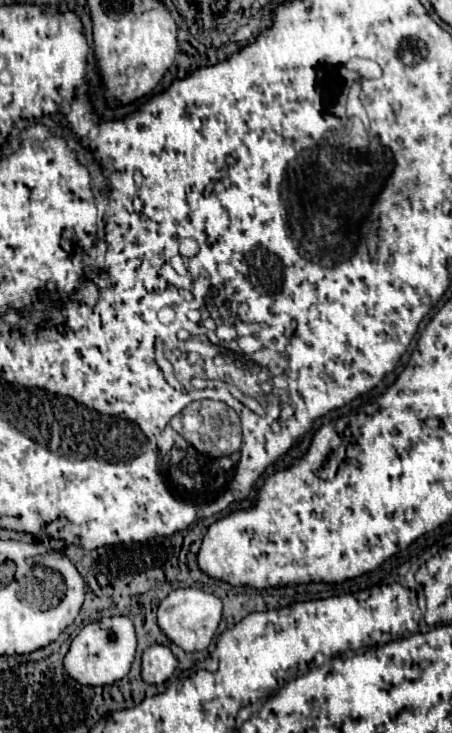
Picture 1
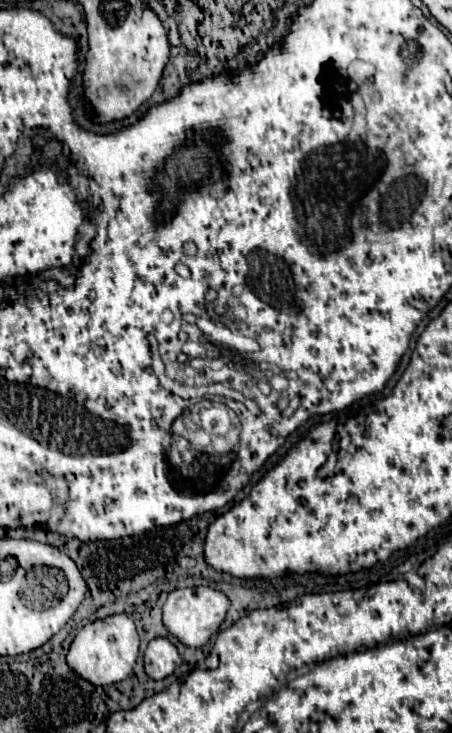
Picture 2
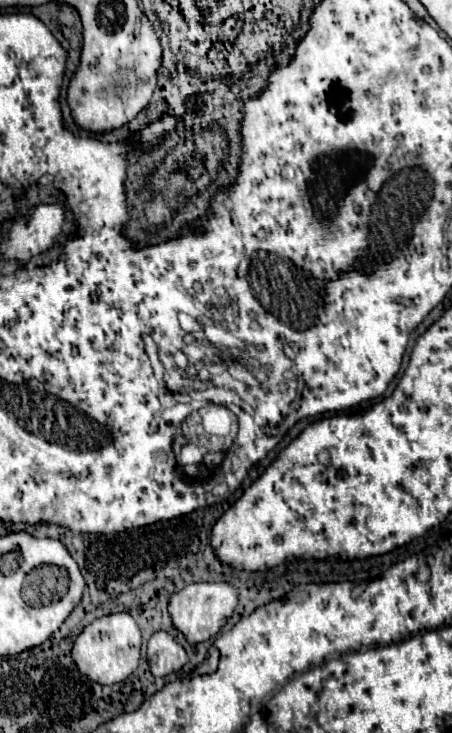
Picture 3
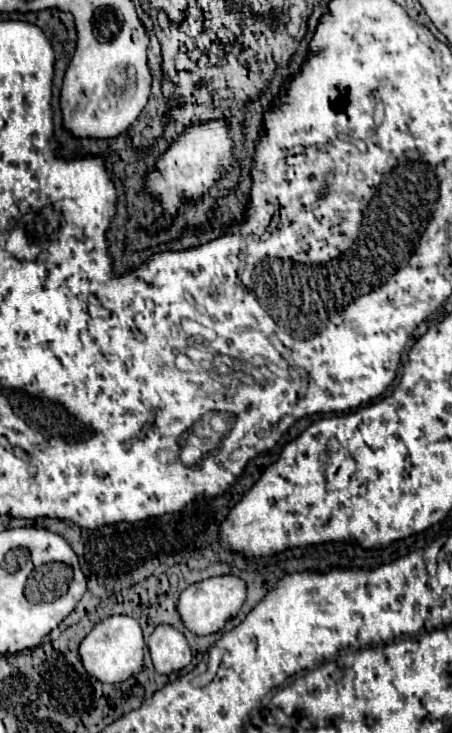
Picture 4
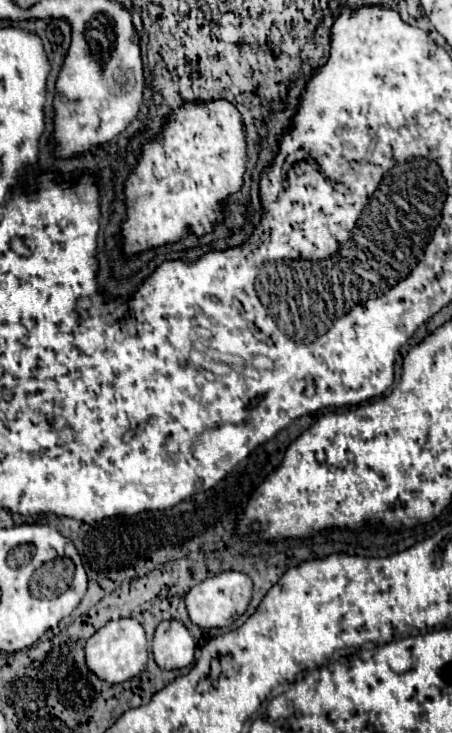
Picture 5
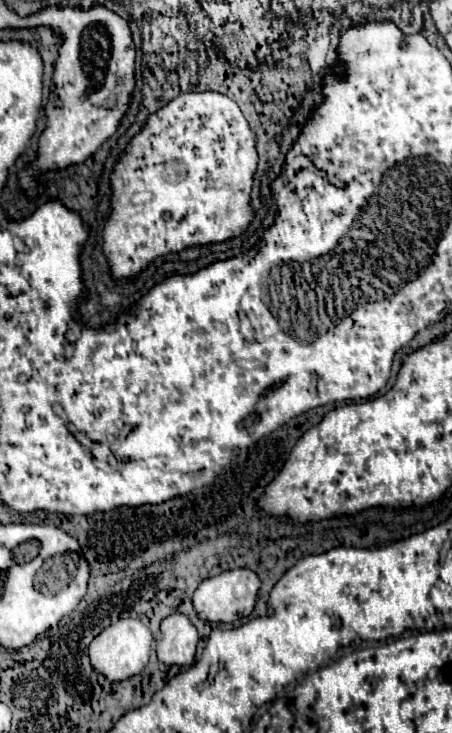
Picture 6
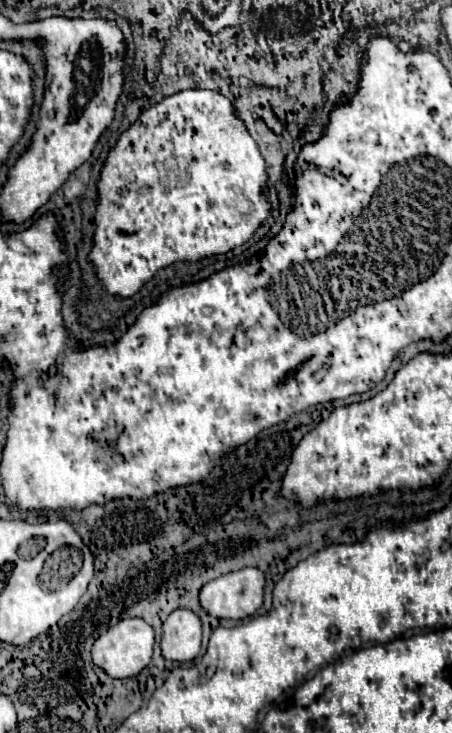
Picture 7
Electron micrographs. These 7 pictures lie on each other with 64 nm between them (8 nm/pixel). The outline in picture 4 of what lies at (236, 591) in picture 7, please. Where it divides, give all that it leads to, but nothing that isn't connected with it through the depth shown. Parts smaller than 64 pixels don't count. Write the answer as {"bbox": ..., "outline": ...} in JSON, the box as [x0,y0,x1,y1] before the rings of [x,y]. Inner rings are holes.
{"bbox":[176,576,246,636],"outline":[[[218,576],[218,578],[208,578],[196,584],[190,584],[184,592],[178,596],[176,610],[180,614],[182,624],[194,632],[196,636],[208,636],[224,628],[224,624],[234,618],[240,610],[240,606],[246,600],[246,584],[236,578],[236,576]]]}

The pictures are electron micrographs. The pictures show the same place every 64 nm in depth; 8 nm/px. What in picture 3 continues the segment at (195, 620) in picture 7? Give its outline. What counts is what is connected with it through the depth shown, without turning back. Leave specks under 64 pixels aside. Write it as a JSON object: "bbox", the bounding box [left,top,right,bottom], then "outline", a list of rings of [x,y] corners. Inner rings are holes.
{"bbox":[146,632,188,676],"outline":[[[166,632],[152,634],[152,638],[148,642],[146,658],[150,664],[152,676],[168,676],[168,674],[180,670],[188,662],[184,648]]]}

